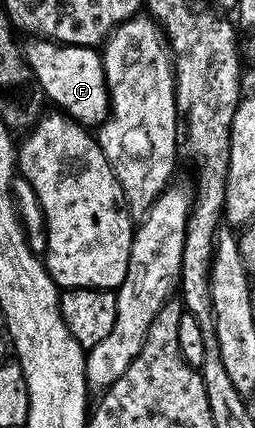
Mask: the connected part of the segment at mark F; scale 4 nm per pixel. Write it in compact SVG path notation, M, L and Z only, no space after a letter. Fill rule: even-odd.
M33 38L24 47L30 69L53 108L89 129L99 128L110 114L108 82L101 52L95 47L75 47L69 43L53 43L50 39Z

